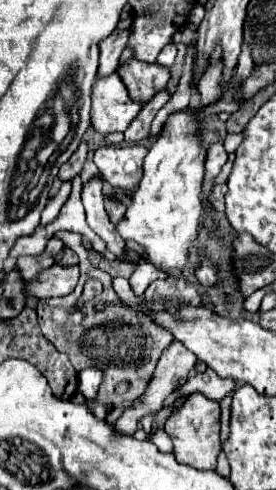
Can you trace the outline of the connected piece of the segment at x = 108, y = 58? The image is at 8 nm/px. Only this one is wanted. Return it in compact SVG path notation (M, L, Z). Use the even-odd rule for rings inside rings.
M114 30L108 38L100 42L100 66L98 66L98 78L106 78L108 74L114 74L118 68L118 58L126 46L128 30Z

